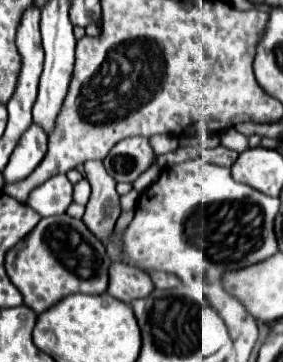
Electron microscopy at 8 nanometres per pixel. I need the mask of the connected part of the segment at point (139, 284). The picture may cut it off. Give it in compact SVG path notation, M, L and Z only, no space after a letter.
M113 262L109 268L109 294L121 302L133 302L137 298L145 298L153 292L155 284L151 276L139 268Z

